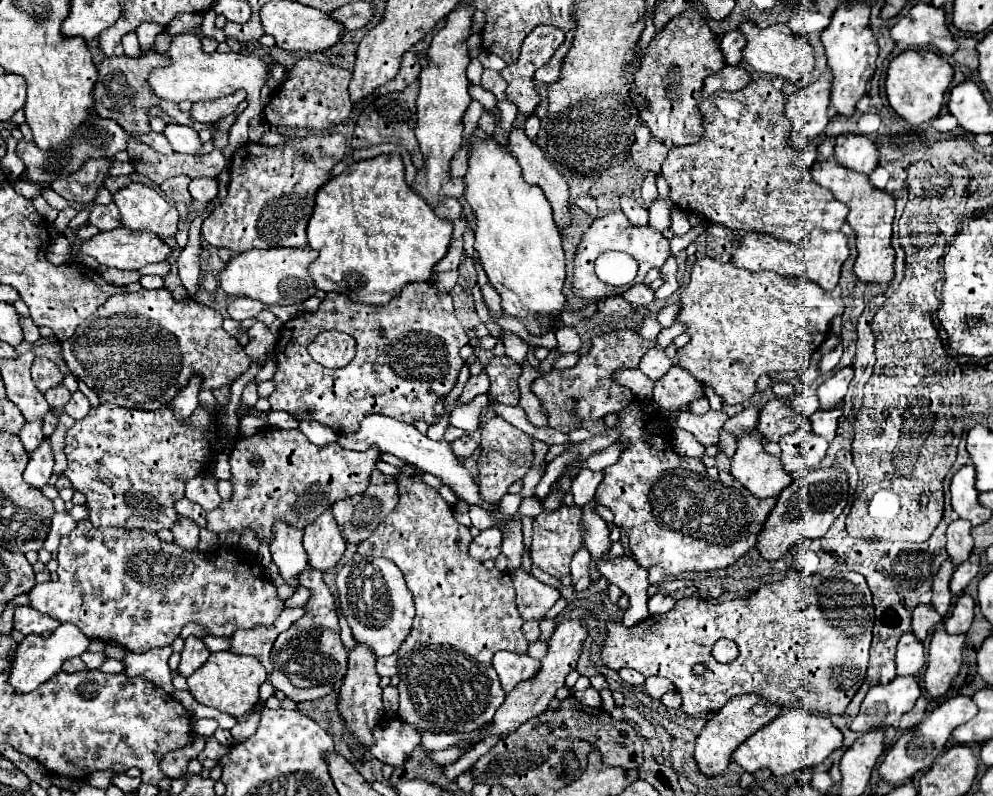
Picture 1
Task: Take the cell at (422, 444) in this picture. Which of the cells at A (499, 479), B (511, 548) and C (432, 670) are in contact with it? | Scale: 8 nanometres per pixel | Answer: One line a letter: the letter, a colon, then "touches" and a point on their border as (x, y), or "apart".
A: touches (483, 497)
B: touches (508, 522)
C: touches (416, 467)

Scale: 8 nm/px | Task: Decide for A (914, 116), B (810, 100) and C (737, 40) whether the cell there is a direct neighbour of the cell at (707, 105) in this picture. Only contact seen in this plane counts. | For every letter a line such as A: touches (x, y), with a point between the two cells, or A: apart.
A: apart
B: touches (790, 130)
C: apart

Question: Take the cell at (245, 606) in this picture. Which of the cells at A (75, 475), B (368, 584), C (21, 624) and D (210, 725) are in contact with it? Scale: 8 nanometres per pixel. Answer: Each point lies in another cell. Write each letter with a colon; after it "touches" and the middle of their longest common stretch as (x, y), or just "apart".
A: touches (119, 527)
B: apart
C: touches (38, 610)
D: apart

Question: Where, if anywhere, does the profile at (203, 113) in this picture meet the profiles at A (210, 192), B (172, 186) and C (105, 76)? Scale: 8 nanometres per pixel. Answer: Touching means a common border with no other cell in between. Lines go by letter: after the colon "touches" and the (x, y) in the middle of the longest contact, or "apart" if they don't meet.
A: apart
B: apart
C: touches (196, 119)

